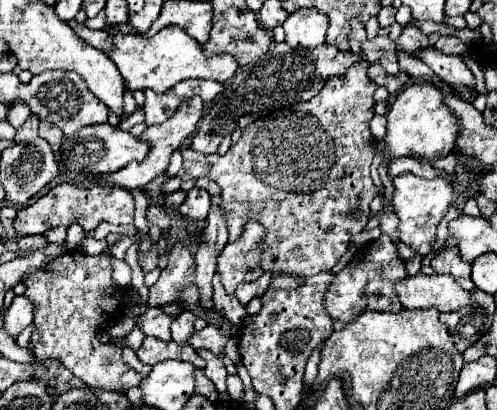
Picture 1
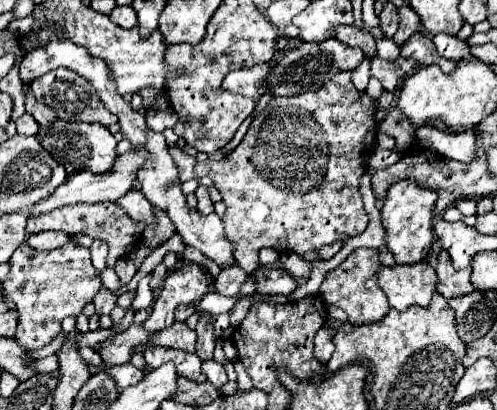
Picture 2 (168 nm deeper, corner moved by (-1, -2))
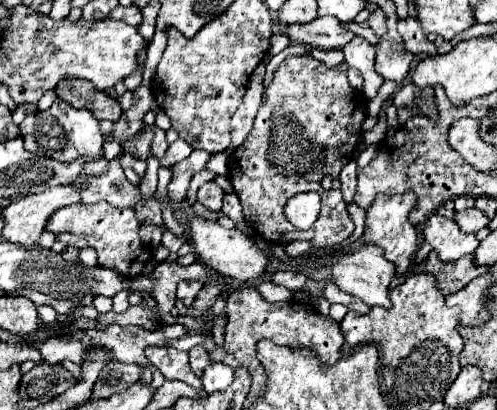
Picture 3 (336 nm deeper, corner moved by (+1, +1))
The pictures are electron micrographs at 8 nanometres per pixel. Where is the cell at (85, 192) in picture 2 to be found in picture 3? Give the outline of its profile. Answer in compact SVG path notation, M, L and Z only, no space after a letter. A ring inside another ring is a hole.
M84 184L52 186L40 194L30 194L30 196L22 196L20 200L14 200L8 208L4 208L4 214L2 214L6 224L2 230L4 240L18 242L18 244L36 244L38 236L44 232L44 224L48 222L48 216L52 216L52 212L56 212L58 208L78 204L82 198L82 190L84 190Z

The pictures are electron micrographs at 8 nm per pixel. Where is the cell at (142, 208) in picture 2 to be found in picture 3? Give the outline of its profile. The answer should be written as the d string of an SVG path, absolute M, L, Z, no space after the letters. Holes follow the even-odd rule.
M121 155L116 156L110 162L108 172L104 172L100 176L92 176L84 182L84 184L88 184L88 188L84 188L84 196L82 196L84 204L106 200L116 208L134 208L136 206L136 202L142 198L140 188L126 180L124 170L120 168L120 159Z

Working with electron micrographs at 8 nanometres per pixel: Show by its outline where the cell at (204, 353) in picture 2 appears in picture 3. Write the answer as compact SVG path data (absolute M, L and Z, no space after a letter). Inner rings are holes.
M194 346L194 348L190 350L190 366L192 366L194 374L200 376L200 372L202 372L208 364L210 364L210 356L208 356L206 348L204 348L204 346Z

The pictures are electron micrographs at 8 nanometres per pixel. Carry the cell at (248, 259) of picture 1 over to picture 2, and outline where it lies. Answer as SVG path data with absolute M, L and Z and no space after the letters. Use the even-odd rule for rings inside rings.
M230 265L226 269L220 271L220 275L214 279L214 289L216 293L220 295L226 295L226 297L232 297L238 293L240 285L244 283L248 275L238 267L238 265Z

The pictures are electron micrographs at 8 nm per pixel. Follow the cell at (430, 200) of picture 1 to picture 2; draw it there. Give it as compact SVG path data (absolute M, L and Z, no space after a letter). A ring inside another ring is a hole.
M412 179L398 181L388 189L380 215L382 215L382 227L386 231L386 247L394 255L396 263L418 263L428 257L428 251L434 243L434 231L432 231L434 205L436 205L436 193L418 187Z

